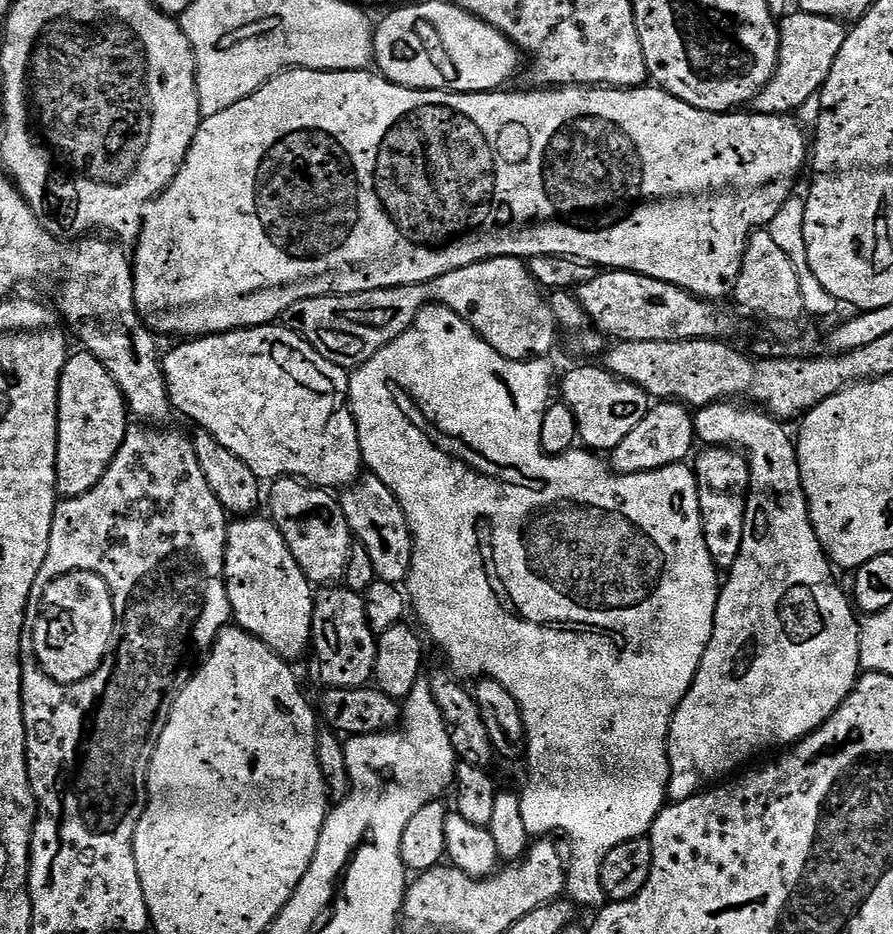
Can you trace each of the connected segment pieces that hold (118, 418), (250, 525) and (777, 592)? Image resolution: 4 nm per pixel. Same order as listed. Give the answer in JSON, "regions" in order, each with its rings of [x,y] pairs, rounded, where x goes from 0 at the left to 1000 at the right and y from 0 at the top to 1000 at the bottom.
{"regions":[[[[97,375],[77,380],[67,406],[67,459],[63,487],[63,525],[68,532],[102,526],[119,507],[146,457],[139,423],[114,388]]],[[[264,555],[255,562],[251,622],[255,628],[259,663],[316,706],[331,709],[349,687],[351,626],[334,606],[320,576],[303,556]]],[[[833,430],[794,433],[792,437],[783,438],[778,442],[777,449],[778,470],[785,476],[805,478],[816,482],[828,482],[832,485],[839,499],[839,520],[838,533],[834,537],[833,571],[829,581],[829,592],[822,606],[814,609],[813,620],[810,622],[806,639],[802,646],[797,682],[791,692],[788,703],[782,713],[773,739],[766,744],[761,755],[757,757],[757,762],[753,767],[753,776],[748,783],[748,829],[750,832],[748,850],[754,858],[768,857],[774,852],[779,852],[783,848],[789,847],[791,842],[801,840],[803,837],[819,832],[821,828],[832,823],[839,817],[837,814],[841,809],[847,809],[850,805],[860,805],[863,801],[878,803],[892,797],[895,792],[903,791],[906,786],[916,783],[940,760],[943,754],[947,752],[950,744],[959,737],[959,730],[965,723],[963,714],[963,664],[956,654],[956,647],[951,635],[946,631],[946,635],[941,631],[941,625],[936,622],[935,615],[937,616],[937,613],[934,611],[934,605],[924,593],[920,580],[909,562],[905,534],[900,528],[898,512],[896,511],[891,471],[888,468],[882,468],[882,463],[878,459],[881,457],[869,446],[861,445],[850,436],[839,435]]]]}

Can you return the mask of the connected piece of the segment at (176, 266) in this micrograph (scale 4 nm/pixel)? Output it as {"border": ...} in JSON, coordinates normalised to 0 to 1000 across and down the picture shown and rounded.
{"border":[[[325,73],[314,78],[307,85],[300,86],[284,101],[280,101],[271,109],[258,113],[239,124],[230,124],[225,127],[224,138],[219,141],[219,148],[215,153],[206,177],[202,179],[200,186],[194,191],[193,197],[181,209],[176,210],[166,221],[161,232],[161,245],[157,248],[157,256],[151,258],[152,274],[147,275],[148,297],[150,298],[150,310],[152,330],[157,333],[157,339],[161,348],[172,358],[184,360],[202,360],[197,362],[223,362],[235,360],[244,355],[263,355],[265,351],[288,351],[295,347],[303,347],[312,344],[318,334],[329,328],[338,319],[352,319],[353,317],[395,317],[402,313],[418,313],[429,308],[445,308],[446,306],[464,306],[476,304],[495,293],[504,293],[504,289],[513,289],[517,285],[534,283],[549,276],[559,274],[581,274],[595,276],[597,274],[634,274],[646,281],[653,281],[660,285],[669,285],[676,289],[693,289],[697,291],[713,291],[728,298],[737,298],[741,302],[750,302],[773,315],[784,318],[785,321],[807,323],[821,316],[824,312],[826,293],[831,289],[831,281],[835,272],[835,263],[843,248],[859,245],[860,240],[876,224],[880,215],[889,210],[892,204],[891,192],[896,183],[901,183],[903,172],[907,167],[907,150],[900,147],[901,138],[890,123],[863,124],[845,118],[821,118],[819,120],[792,120],[782,118],[759,105],[755,105],[742,94],[722,92],[719,94],[682,94],[680,92],[623,92],[617,96],[596,96],[600,99],[569,99],[570,96],[557,96],[553,99],[476,99],[474,94],[452,94],[449,90],[441,90],[433,86],[429,79],[422,79],[417,75],[402,77],[354,77],[351,73]]]}

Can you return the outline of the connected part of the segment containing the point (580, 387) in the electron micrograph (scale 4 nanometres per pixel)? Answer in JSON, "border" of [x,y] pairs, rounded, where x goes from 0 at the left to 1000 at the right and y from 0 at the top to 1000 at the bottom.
{"border":[[[675,392],[667,394],[641,394],[632,403],[632,408],[626,408],[625,420],[628,420],[630,431],[638,435],[643,448],[647,452],[649,461],[647,471],[655,481],[669,486],[681,486],[702,469],[708,460],[723,448],[728,438],[728,426],[714,413],[701,409],[697,405],[686,403]]]}

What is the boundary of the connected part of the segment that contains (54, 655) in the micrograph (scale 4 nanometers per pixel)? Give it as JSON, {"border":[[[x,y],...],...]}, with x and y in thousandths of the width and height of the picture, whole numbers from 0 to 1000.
{"border":[[[100,612],[69,615],[49,634],[45,646],[45,660],[35,673],[38,683],[38,696],[45,710],[45,716],[66,732],[86,732],[101,726],[115,715],[132,685],[132,665],[130,646],[125,633],[114,618]]]}

